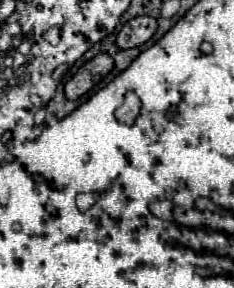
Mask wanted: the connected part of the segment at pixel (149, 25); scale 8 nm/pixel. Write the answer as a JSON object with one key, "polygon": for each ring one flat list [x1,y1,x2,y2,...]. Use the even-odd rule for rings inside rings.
{"polygon":[[152,16,132,18,122,26,122,30,120,30,118,38,116,38,116,44,122,50,142,46,144,42,148,42,152,38,156,28,158,28,158,24,156,24,156,20]]}

